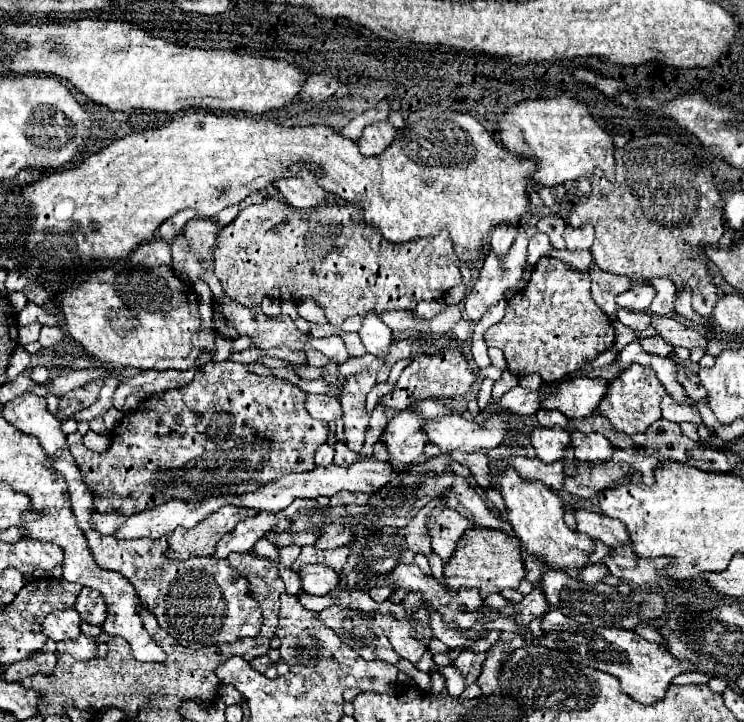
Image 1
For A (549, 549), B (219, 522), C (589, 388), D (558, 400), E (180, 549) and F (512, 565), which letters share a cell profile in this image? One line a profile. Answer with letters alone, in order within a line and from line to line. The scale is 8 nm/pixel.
A
B E
C D
F

